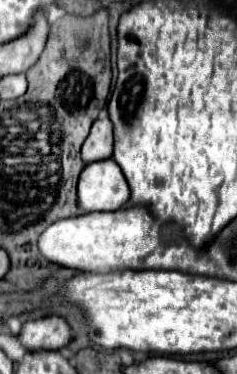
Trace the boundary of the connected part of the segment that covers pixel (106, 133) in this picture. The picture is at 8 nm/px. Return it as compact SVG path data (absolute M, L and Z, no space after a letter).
M101 117L93 123L89 137L81 147L81 159L85 163L109 159L113 151L113 125L107 117Z

